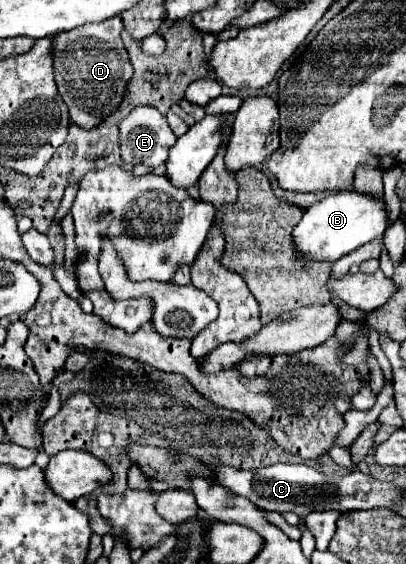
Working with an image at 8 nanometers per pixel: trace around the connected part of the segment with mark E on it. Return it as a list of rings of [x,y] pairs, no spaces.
[[[139,105],[135,107],[119,125],[119,145],[121,145],[121,159],[129,165],[135,167],[139,163],[145,163],[149,167],[159,167],[165,165],[169,157],[169,149],[175,145],[177,137],[167,125],[165,115],[161,115],[155,107],[145,107]]]

